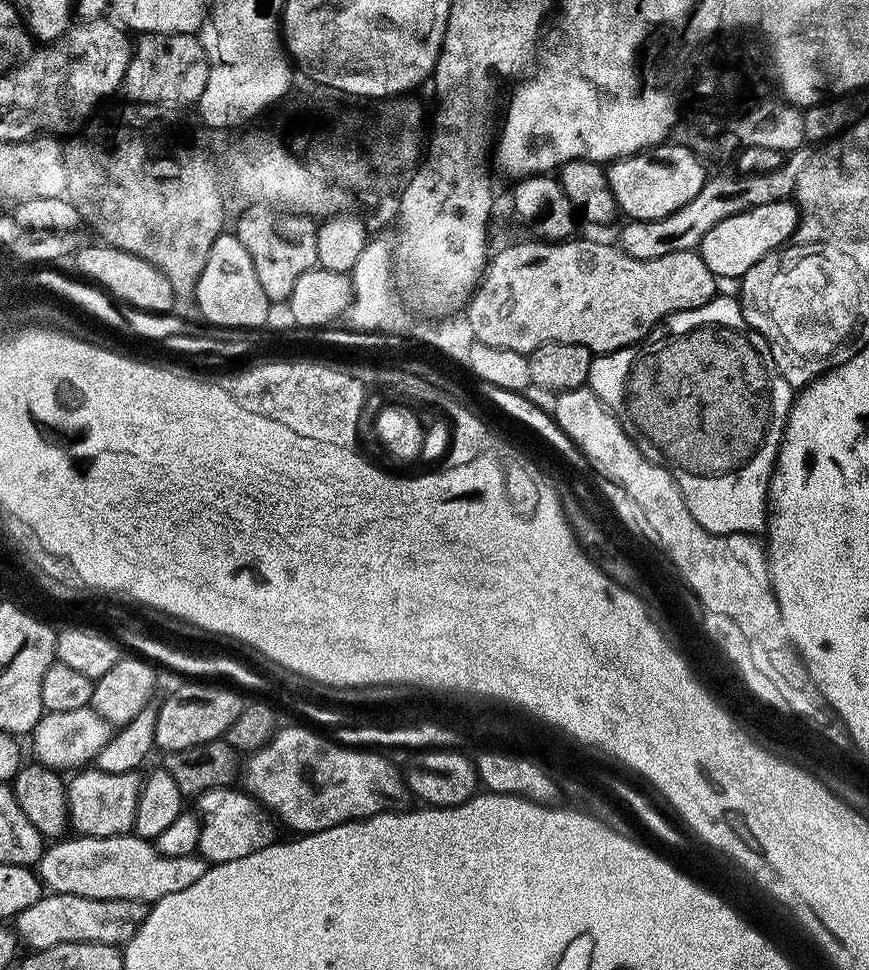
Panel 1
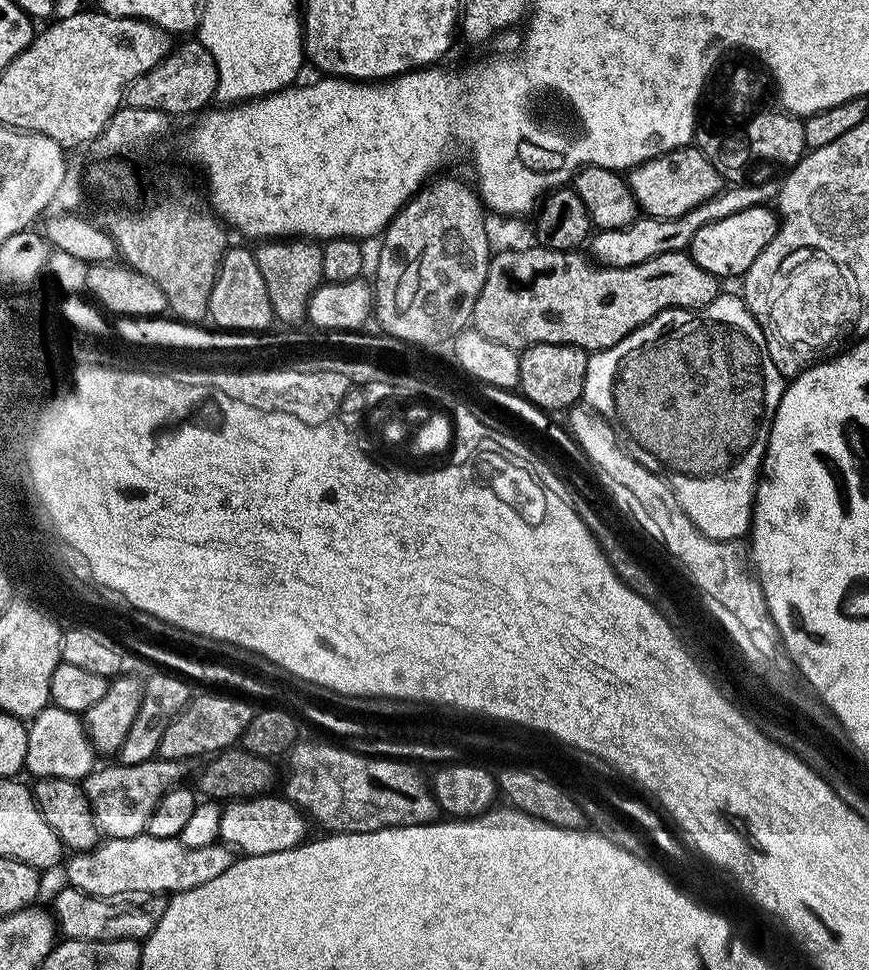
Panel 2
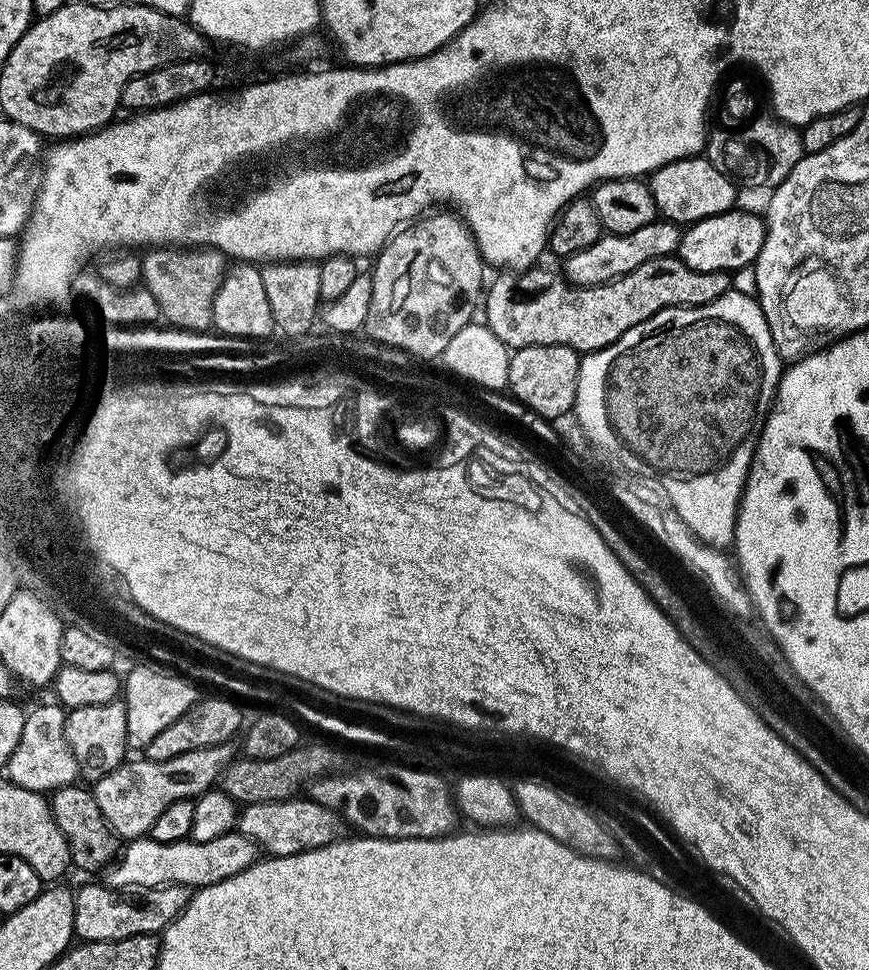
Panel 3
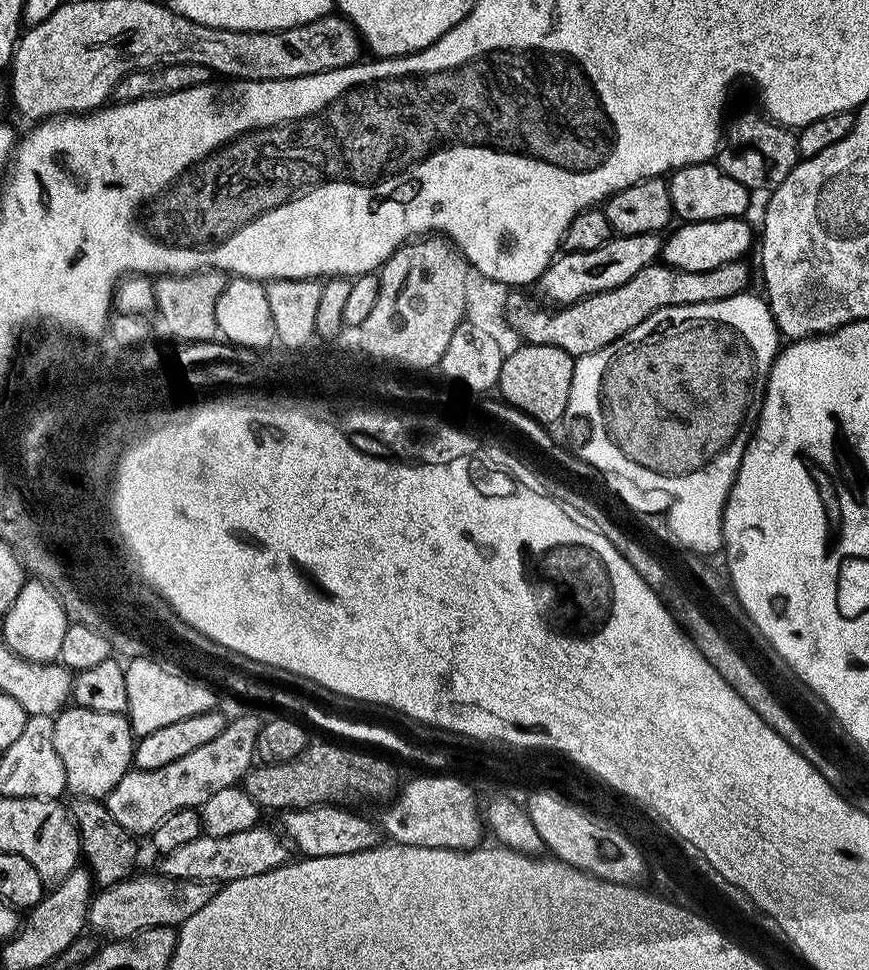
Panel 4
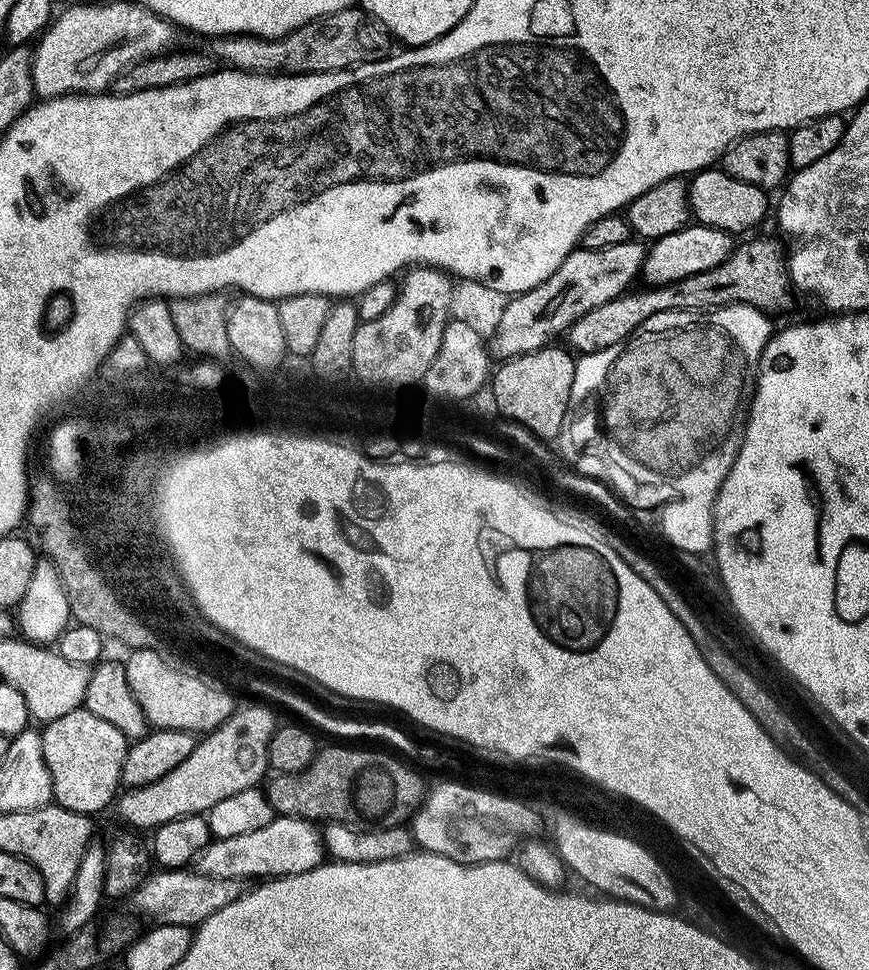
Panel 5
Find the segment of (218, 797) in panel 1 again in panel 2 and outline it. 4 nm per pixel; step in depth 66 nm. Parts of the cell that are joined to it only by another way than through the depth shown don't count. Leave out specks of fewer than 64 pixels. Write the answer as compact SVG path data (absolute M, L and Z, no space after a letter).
M261 794L247 799L227 801L220 811L219 839L236 850L248 848L244 850L248 850L252 857L294 849L302 844L308 836L307 817L300 809L294 807L287 797L272 795Z

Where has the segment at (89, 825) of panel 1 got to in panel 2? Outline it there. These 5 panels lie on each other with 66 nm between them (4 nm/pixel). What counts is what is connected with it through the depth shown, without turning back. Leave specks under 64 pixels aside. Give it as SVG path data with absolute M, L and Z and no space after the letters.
M153 758L137 764L113 762L109 768L97 767L82 781L84 796L96 827L107 839L134 838L148 826L148 818L170 786L181 783L185 765L178 760Z

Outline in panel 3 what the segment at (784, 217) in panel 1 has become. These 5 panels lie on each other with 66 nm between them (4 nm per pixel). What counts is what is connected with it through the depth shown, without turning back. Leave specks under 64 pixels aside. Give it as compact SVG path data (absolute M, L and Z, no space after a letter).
M731 210L717 216L708 216L696 224L689 224L681 231L679 260L690 270L700 272L727 272L735 274L739 268L755 265L762 250L766 220L763 215Z

